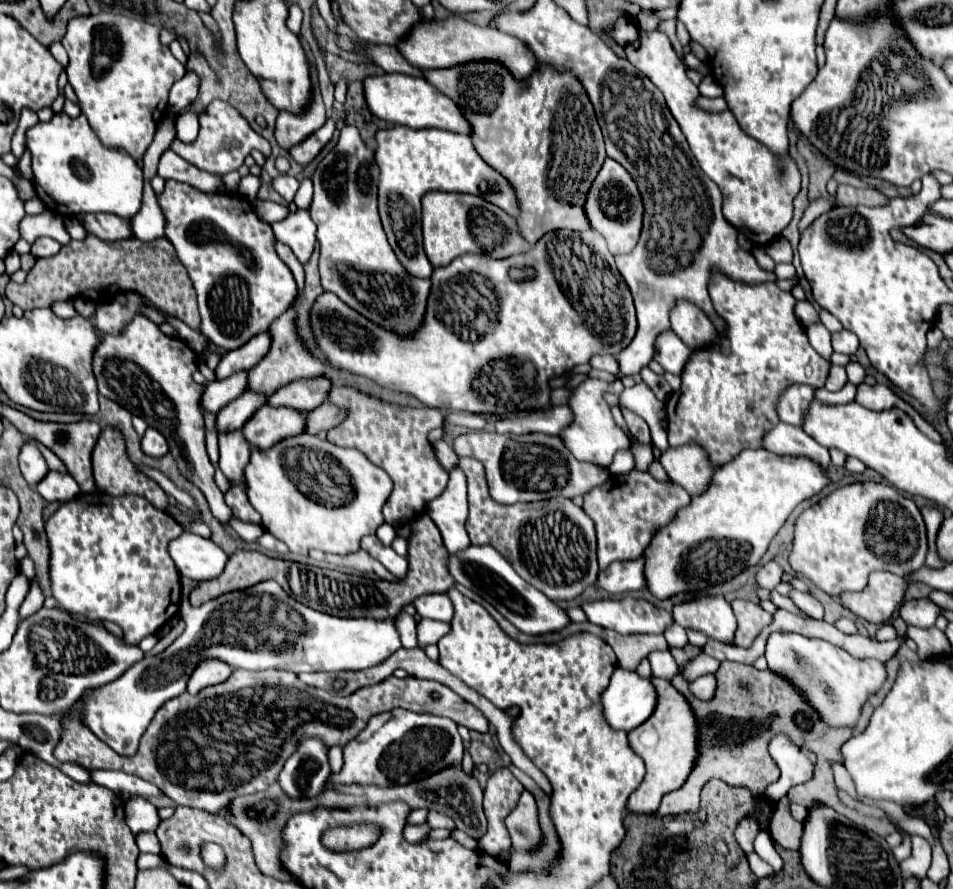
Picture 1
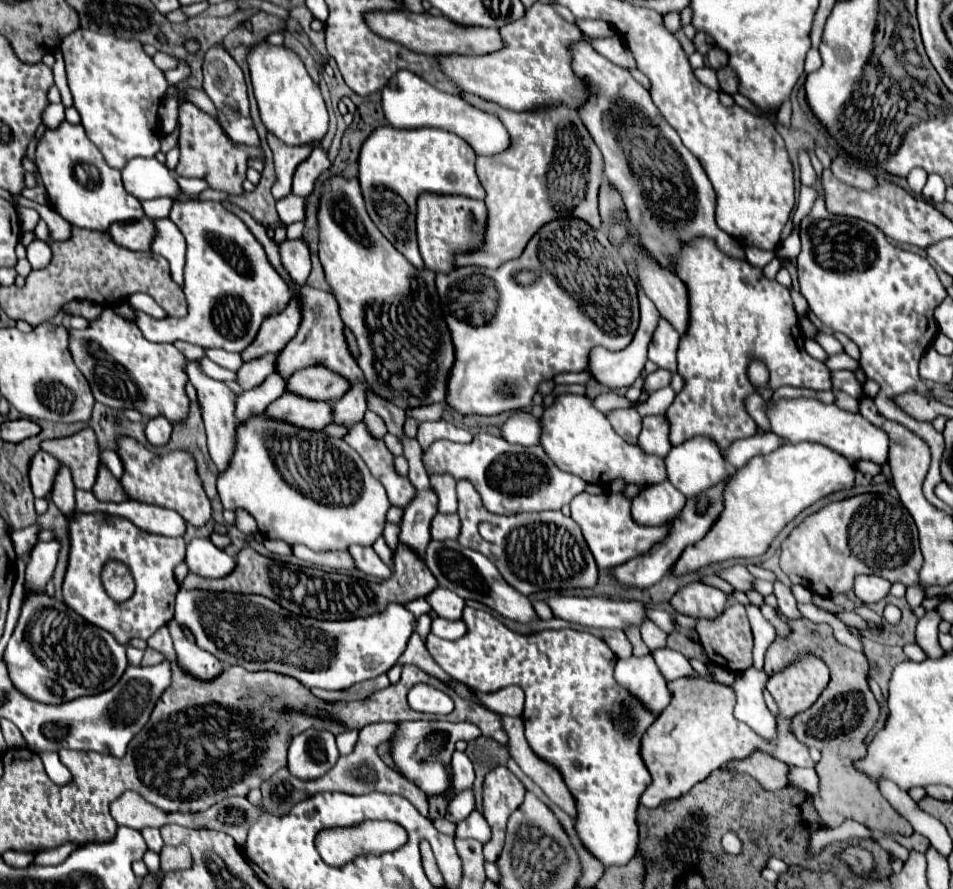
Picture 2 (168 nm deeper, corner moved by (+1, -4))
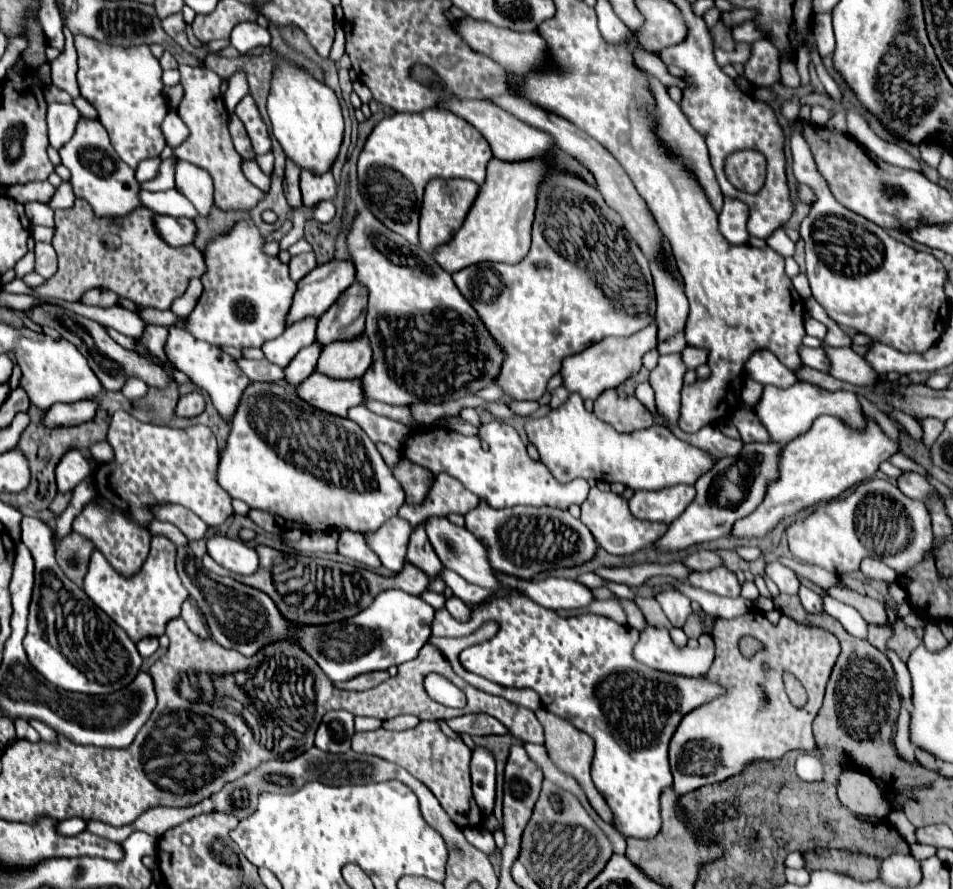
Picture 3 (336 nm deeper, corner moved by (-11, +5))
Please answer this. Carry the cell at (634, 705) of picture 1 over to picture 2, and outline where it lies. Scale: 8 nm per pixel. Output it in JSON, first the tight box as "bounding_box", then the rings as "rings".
{"bounding_box":[614,655,670,713],"rings":[[[652,655],[646,657],[630,657],[618,659],[614,677],[620,685],[638,697],[646,709],[652,713],[662,711],[670,703],[670,691],[666,687],[666,679],[658,671]]]}

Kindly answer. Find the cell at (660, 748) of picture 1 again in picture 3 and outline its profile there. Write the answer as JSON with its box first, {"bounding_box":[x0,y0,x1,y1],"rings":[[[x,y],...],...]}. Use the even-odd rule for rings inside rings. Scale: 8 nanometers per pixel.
{"bounding_box":[670,610,840,794],"rings":[[[748,610],[738,618],[716,618],[712,638],[716,642],[716,658],[706,674],[706,680],[714,680],[724,688],[724,694],[708,704],[690,710],[678,724],[670,740],[670,768],[674,776],[674,792],[686,794],[706,784],[722,782],[738,772],[756,758],[776,760],[790,750],[814,750],[816,742],[812,736],[812,720],[818,714],[826,682],[832,668],[840,656],[840,642],[834,634],[822,628],[802,626],[782,615],[778,626],[772,626],[764,614]],[[744,636],[752,636],[764,644],[764,650],[754,656],[742,656],[738,642]],[[762,662],[770,666],[768,674],[768,712],[760,710],[760,696],[766,684],[766,674],[762,674]],[[782,674],[794,674],[808,692],[808,702],[804,708],[792,706],[788,694],[784,692]]]}

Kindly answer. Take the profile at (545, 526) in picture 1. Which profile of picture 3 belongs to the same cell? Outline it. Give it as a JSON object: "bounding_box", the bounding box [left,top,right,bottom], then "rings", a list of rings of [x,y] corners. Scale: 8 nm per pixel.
{"bounding_box":[464,500,598,580],"rings":[[[480,500],[478,506],[464,518],[468,530],[490,550],[494,568],[520,580],[532,580],[538,574],[556,568],[580,566],[592,560],[598,552],[598,544],[594,542],[590,530],[568,510],[552,506],[512,506],[496,510],[488,506],[488,502]]]}

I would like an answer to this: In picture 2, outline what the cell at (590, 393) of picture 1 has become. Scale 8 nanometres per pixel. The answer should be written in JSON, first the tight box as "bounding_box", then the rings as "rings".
{"bounding_box":[540,395,666,487],"rings":[[[560,395],[554,399],[554,403],[544,411],[544,415],[540,417],[540,445],[544,447],[546,455],[558,465],[562,467],[562,471],[578,475],[580,479],[584,479],[586,483],[594,483],[594,485],[610,485],[616,479],[622,479],[626,485],[634,483],[638,487],[650,487],[656,485],[660,481],[666,479],[666,465],[664,465],[664,457],[658,455],[650,455],[646,451],[642,451],[638,447],[638,443],[626,443],[608,423],[606,415],[600,413],[592,401],[584,395]]]}

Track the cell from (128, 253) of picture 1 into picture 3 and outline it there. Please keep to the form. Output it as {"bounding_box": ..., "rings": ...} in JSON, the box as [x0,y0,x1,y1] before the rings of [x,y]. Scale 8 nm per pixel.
{"bounding_box":[32,200,204,310],"rings":[[[76,200],[72,208],[56,210],[56,234],[52,246],[58,254],[58,272],[42,286],[32,288],[38,296],[78,302],[92,288],[106,288],[138,306],[168,310],[172,300],[182,296],[192,276],[204,274],[202,252],[188,244],[172,248],[154,230],[154,212],[138,208],[122,218],[96,218],[86,200]]]}

